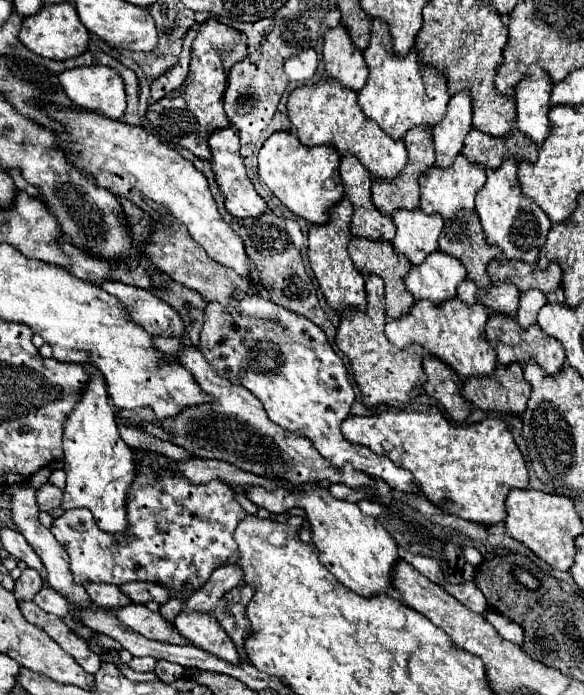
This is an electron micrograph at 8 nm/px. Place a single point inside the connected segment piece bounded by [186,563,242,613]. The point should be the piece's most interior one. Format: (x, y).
(206, 599)

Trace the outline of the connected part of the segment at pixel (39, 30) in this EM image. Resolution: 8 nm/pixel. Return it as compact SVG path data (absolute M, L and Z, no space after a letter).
M58 3L58 5L46 5L46 7L42 7L42 11L38 11L38 15L26 17L22 23L20 39L36 55L64 61L64 59L74 59L88 49L90 33L80 23L80 17L72 3Z

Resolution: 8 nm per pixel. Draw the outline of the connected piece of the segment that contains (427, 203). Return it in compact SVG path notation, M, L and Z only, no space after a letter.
M460 155L450 169L432 167L422 175L422 179L420 179L420 209L428 215L438 213L444 219L452 219L462 209L474 209L474 199L476 199L478 191L484 187L484 183L486 183L486 169L466 161L466 157Z

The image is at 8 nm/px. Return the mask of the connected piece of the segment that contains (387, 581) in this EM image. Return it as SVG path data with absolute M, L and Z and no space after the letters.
M282 483L278 491L262 491L262 487L254 487L254 491L248 491L246 495L252 503L268 509L270 513L284 513L292 507L302 507L310 521L312 541L320 551L320 561L340 583L344 583L358 595L372 597L394 589L394 569L400 561L398 543L376 517L362 515L358 505L334 499L326 489L306 487L298 491L298 487L286 483Z

